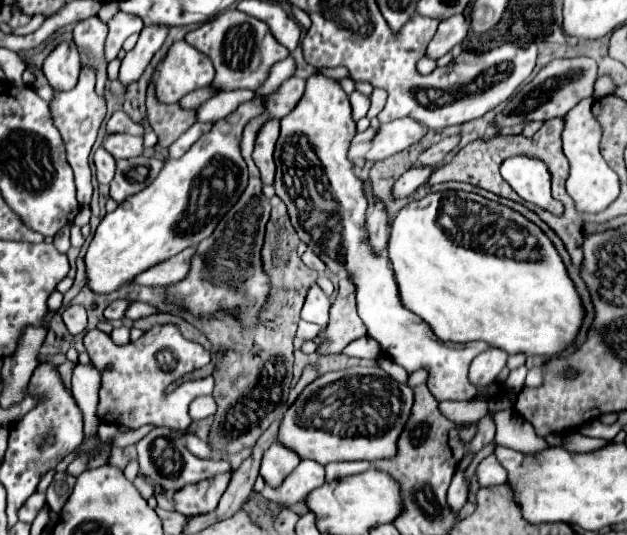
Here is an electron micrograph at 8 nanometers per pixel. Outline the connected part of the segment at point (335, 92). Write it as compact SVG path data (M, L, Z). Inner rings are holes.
M320 72L310 76L306 80L304 96L296 104L296 108L282 118L282 130L274 150L276 196L280 196L282 202L286 204L298 238L328 266L330 272L338 272L338 268L342 268L348 274L350 282L356 286L358 314L368 328L368 336L372 336L380 344L382 352L388 358L392 358L396 364L400 364L408 374L424 368L428 372L426 386L436 400L470 400L478 394L478 386L470 384L468 366L474 356L478 356L488 348L488 344L486 342L464 342L464 344L442 342L434 336L434 332L422 318L416 318L416 314L400 306L400 296L396 294L396 282L392 278L392 268L388 270L386 254L374 252L374 248L368 244L368 230L366 230L368 196L364 192L364 182L354 174L354 164L348 158L348 146L354 134L356 134L356 122L352 120L348 94L342 90L338 80L332 80Z

